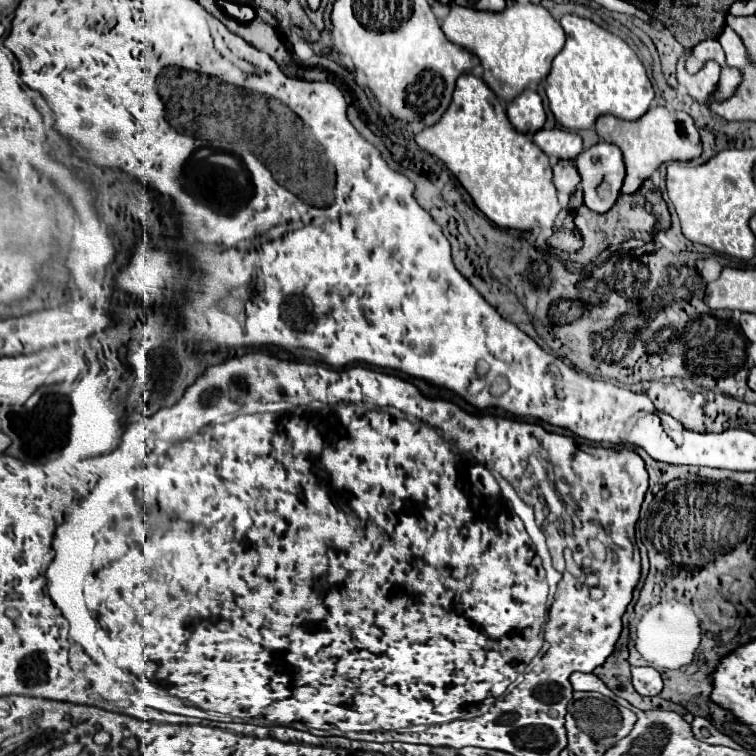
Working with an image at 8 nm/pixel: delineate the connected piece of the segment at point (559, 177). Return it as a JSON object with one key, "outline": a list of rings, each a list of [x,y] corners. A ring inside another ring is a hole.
{"outline":[[[557,160],[557,164],[553,166],[553,184],[557,188],[557,196],[563,206],[567,206],[567,200],[577,190],[579,182],[581,182],[581,176],[577,172],[575,162],[573,160]]]}

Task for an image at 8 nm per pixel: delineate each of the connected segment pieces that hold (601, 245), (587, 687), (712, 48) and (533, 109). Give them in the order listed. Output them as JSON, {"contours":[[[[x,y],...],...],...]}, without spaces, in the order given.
{"contours":[[[[645,180],[635,194],[621,194],[617,204],[605,214],[595,214],[595,212],[587,210],[585,206],[581,206],[577,210],[575,224],[577,224],[577,228],[583,236],[583,248],[577,254],[571,254],[571,260],[579,262],[579,264],[589,264],[611,244],[621,244],[629,238],[651,240],[655,230],[661,230],[661,228],[669,226],[667,222],[669,222],[669,214],[665,210],[665,202],[663,202],[661,194],[653,188],[651,180]]],[[[573,672],[569,680],[575,680],[575,684],[571,684],[571,686],[573,686],[573,690],[577,690],[577,692],[601,692],[601,694],[605,694],[605,696],[615,698],[615,694],[613,694],[595,674]]],[[[703,40],[703,42],[699,42],[699,44],[693,48],[691,66],[699,66],[701,62],[706,62],[711,59],[720,64],[722,67],[721,72],[741,72],[738,69],[730,68],[726,64],[725,53],[717,40]]],[[[523,90],[521,96],[507,104],[507,116],[511,124],[523,134],[535,134],[545,124],[545,110],[541,96],[535,90]]]]}

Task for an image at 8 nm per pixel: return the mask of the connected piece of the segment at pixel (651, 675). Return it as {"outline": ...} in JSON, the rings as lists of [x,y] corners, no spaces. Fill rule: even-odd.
{"outline":[[[631,668],[633,674],[633,688],[641,696],[657,696],[663,688],[661,674],[655,668]]]}

